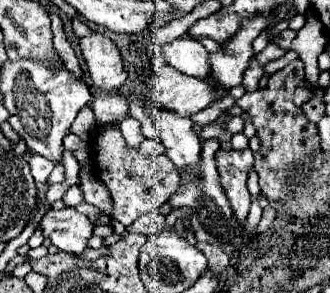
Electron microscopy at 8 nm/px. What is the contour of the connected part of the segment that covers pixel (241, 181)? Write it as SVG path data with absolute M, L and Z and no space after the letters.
M218 149L216 153L216 165L218 165L218 173L222 179L222 187L228 195L228 201L234 209L234 215L238 221L246 223L246 215L250 209L250 193L246 187L246 179L248 173L254 169L252 165L252 151L244 149L243 151L224 151Z

